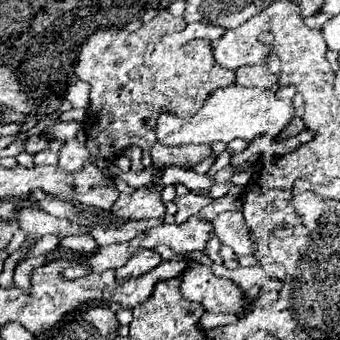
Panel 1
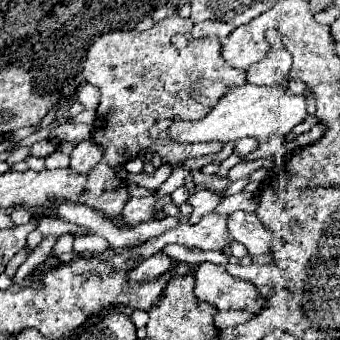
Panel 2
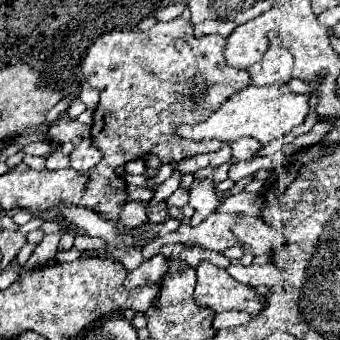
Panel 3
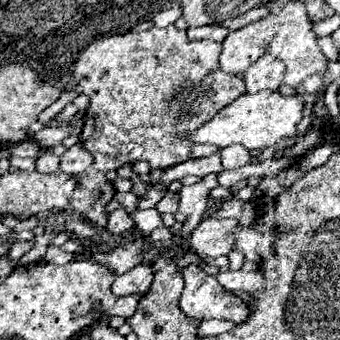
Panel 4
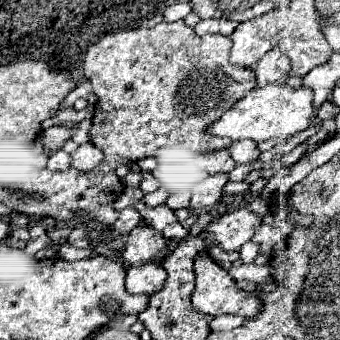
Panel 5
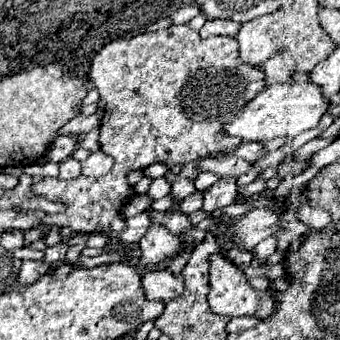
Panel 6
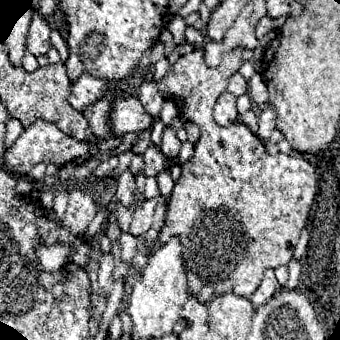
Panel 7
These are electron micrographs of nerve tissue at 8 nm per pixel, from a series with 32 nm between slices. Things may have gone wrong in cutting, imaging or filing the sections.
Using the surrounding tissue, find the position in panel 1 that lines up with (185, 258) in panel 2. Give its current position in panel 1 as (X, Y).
(171, 259)

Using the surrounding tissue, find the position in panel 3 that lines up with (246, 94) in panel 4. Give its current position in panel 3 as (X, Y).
(255, 87)

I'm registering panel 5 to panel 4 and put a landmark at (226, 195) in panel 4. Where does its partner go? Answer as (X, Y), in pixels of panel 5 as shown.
(237, 189)

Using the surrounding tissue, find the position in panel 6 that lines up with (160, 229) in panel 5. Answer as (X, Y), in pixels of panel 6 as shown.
(174, 233)

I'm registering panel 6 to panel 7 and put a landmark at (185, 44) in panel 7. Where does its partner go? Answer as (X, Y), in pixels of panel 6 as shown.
(67, 236)

